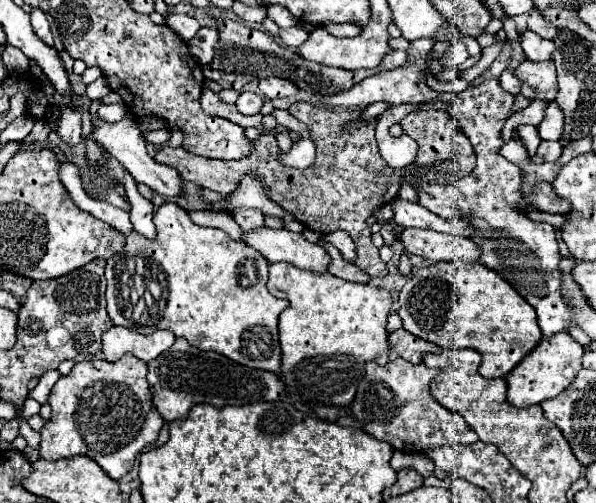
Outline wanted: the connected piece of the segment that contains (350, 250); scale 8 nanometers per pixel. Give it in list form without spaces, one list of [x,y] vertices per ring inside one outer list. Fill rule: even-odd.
[[[333,231],[329,235],[325,233],[323,241],[331,243],[333,247],[337,247],[339,253],[343,255],[343,259],[349,261],[349,263],[353,263],[353,259],[355,259],[355,245],[353,245],[353,241],[351,241],[351,237],[347,233],[343,233],[343,231]]]

